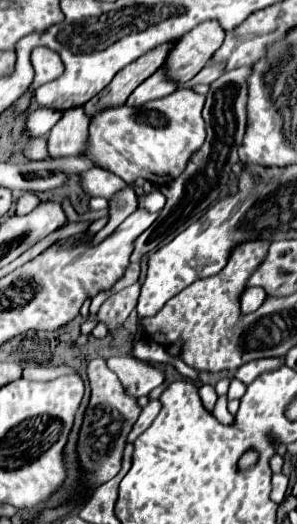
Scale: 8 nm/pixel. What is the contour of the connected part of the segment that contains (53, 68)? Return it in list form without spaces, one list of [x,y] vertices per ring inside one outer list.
[[[34,48],[30,54],[32,68],[36,72],[34,76],[34,88],[42,86],[44,82],[56,80],[64,72],[64,64],[60,62],[60,56],[48,48]]]

